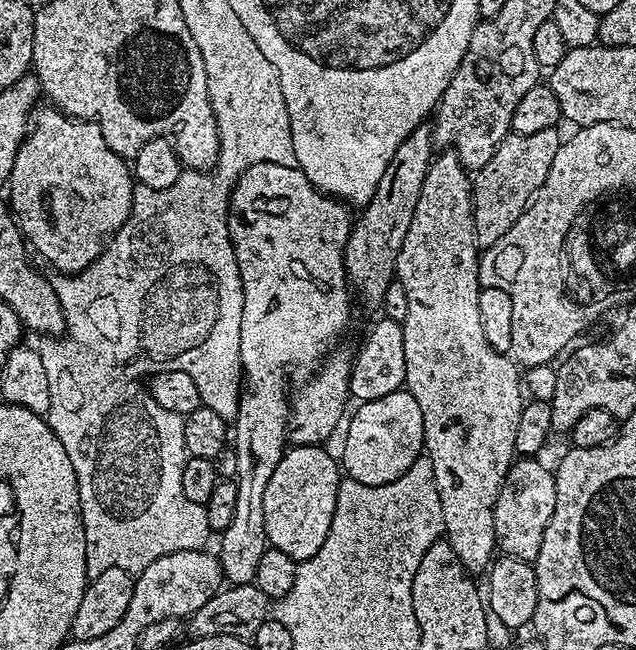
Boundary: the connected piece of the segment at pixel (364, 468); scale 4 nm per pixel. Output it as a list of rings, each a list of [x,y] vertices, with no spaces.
[[[400,389],[393,394],[386,394],[383,398],[363,401],[357,405],[358,410],[349,417],[344,438],[344,448],[340,453],[340,465],[343,473],[356,482],[363,485],[378,486],[388,485],[396,481],[414,464],[417,458],[423,453],[425,423],[422,417],[422,410],[418,402],[407,389]]]

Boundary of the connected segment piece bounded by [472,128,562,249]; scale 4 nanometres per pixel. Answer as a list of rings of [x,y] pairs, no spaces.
[[[556,128],[541,130],[538,134],[510,134],[494,150],[494,158],[475,173],[472,182],[472,213],[476,227],[476,243],[481,249],[494,246],[526,210],[532,196],[546,182],[550,162],[558,154],[562,143]]]

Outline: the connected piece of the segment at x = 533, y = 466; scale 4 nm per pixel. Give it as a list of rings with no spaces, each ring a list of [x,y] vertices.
[[[520,458],[508,469],[508,477],[504,479],[502,490],[498,494],[498,502],[494,506],[494,534],[496,547],[503,555],[513,556],[519,560],[535,562],[538,550],[542,550],[542,536],[546,534],[546,526],[554,514],[556,505],[556,478],[551,467],[539,464],[536,458]]]

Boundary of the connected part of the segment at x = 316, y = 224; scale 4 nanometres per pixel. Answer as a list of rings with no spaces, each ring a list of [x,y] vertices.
[[[275,159],[258,162],[254,166],[250,166],[240,175],[238,182],[232,187],[232,199],[228,201],[228,229],[230,230],[230,238],[232,239],[238,270],[242,278],[242,290],[244,291],[241,320],[241,364],[244,366],[244,375],[240,408],[237,410],[234,421],[234,447],[238,454],[238,474],[234,483],[238,490],[238,506],[235,507],[234,519],[230,522],[230,526],[219,537],[220,549],[218,549],[220,568],[224,572],[224,579],[229,585],[253,583],[258,574],[258,561],[262,559],[264,551],[270,547],[268,535],[266,534],[266,514],[262,506],[262,498],[266,498],[266,486],[270,483],[270,477],[273,476],[275,468],[278,467],[278,462],[284,457],[286,451],[290,413],[288,371],[291,368],[300,368],[303,364],[314,363],[313,365],[315,365],[317,362],[323,361],[337,347],[335,344],[339,342],[340,335],[347,330],[348,323],[352,320],[352,296],[348,293],[350,281],[344,270],[344,247],[353,228],[354,216],[347,211],[351,212],[341,201],[329,198],[324,193],[319,192],[318,189],[313,188],[312,183],[306,178],[306,174],[301,168],[278,166]]]

